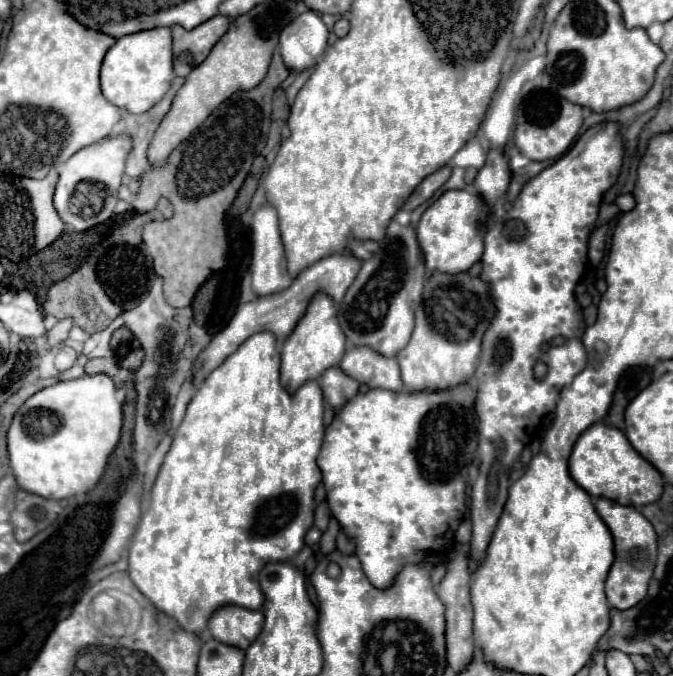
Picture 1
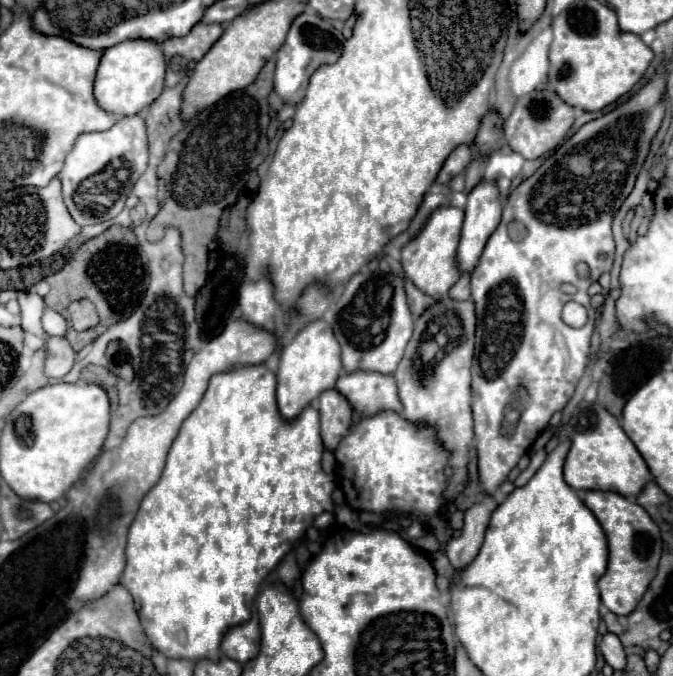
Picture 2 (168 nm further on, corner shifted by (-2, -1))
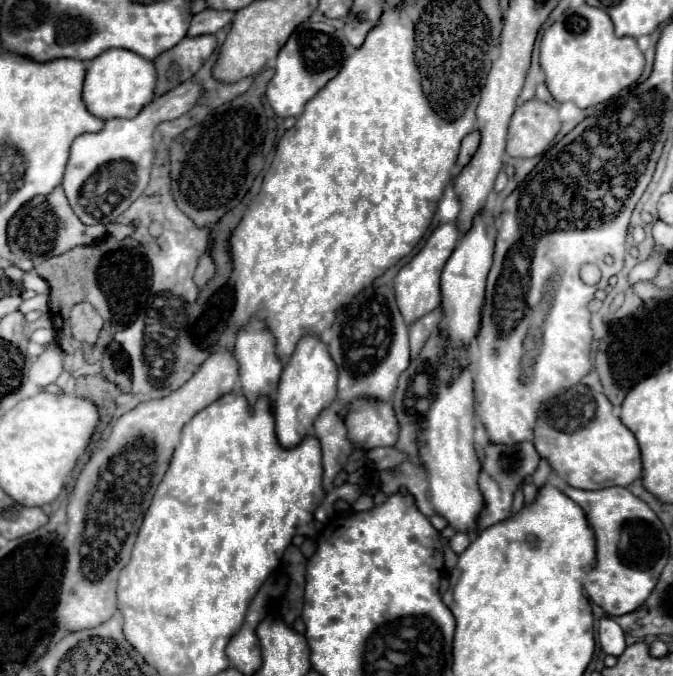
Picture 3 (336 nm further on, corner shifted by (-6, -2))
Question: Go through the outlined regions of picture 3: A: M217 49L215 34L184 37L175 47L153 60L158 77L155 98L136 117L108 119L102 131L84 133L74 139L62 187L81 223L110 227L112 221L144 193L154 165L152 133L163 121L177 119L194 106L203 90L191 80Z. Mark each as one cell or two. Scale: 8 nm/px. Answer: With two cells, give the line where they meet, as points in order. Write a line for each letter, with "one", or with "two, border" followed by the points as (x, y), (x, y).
A: two, border (190, 80), (181, 82), (161, 95), (155, 96)

